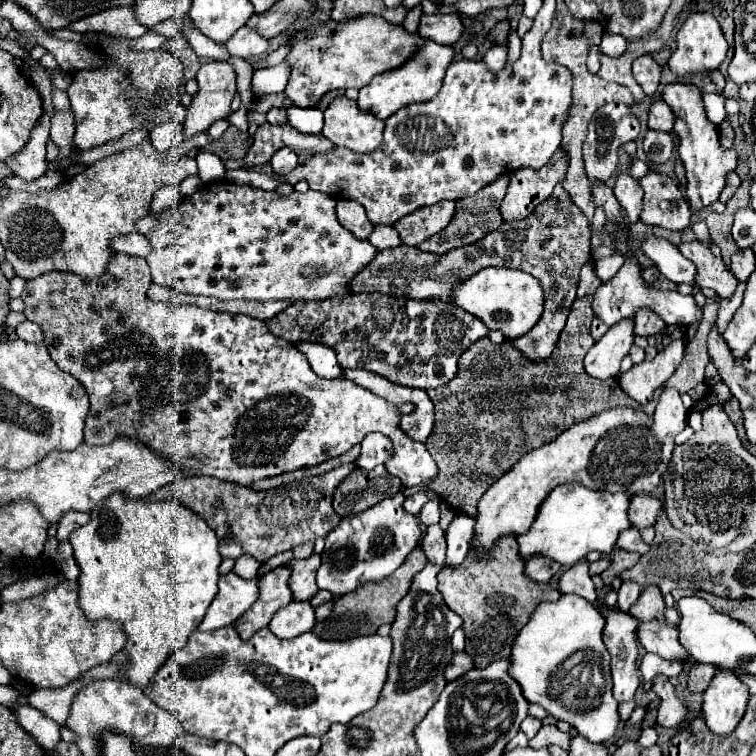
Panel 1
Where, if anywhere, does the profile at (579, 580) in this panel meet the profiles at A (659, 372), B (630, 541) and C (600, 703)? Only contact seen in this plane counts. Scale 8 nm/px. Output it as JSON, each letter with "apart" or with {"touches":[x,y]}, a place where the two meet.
{"A":"apart","B":"apart","C":{"touches":[579,595]}}

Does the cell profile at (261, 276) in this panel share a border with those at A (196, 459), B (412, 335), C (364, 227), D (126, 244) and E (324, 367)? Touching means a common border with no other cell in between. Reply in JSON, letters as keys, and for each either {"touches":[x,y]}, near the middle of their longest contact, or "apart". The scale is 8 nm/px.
{"A":{"touches":[149,269]},"B":{"touches":[323,298]},"C":{"touches":[344,226]},"D":{"touches":[150,246]},"E":"apart"}

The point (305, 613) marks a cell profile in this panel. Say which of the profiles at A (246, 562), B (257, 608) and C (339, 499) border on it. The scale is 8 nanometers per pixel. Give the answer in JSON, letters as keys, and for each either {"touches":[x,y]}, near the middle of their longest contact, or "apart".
{"A":"apart","B":{"touches":[277,610]},"C":"apart"}

